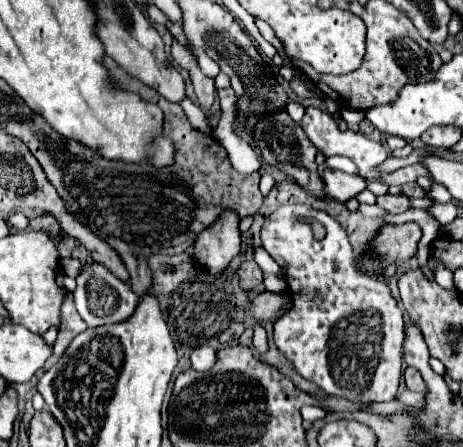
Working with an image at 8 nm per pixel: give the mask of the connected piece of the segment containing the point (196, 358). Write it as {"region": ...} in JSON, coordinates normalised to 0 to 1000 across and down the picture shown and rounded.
{"region":[[[432,774],[432,779],[423,779],[415,787],[410,805],[415,805],[415,823],[419,828],[449,828],[467,810],[467,783],[454,779],[454,774]]]}

